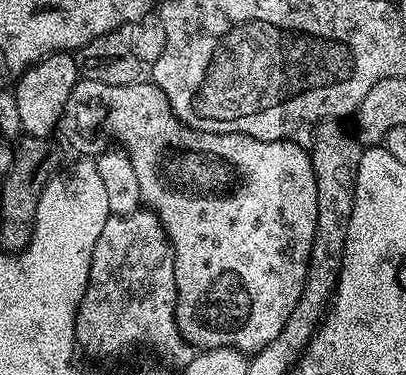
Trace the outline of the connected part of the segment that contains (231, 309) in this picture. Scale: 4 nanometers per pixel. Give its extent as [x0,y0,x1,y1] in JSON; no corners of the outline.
[60,79,317,354]

